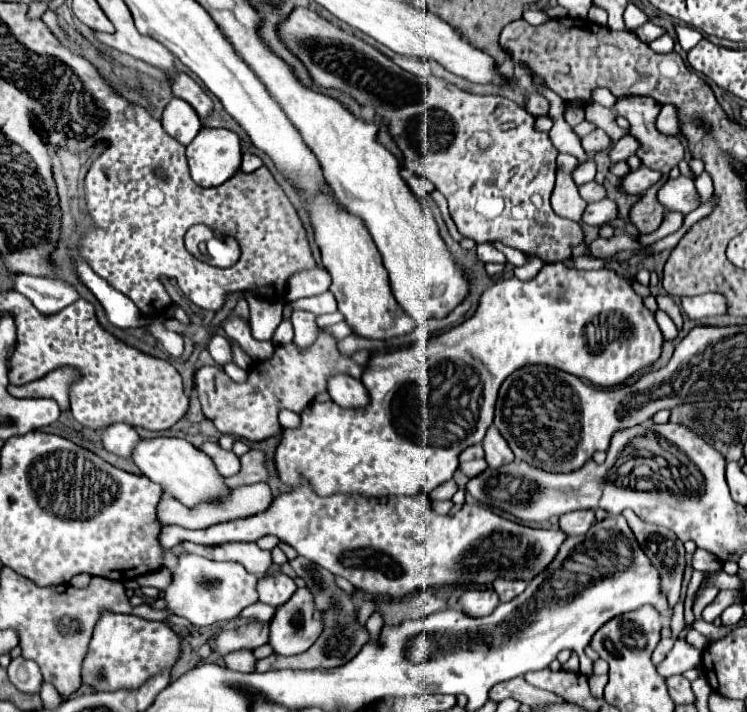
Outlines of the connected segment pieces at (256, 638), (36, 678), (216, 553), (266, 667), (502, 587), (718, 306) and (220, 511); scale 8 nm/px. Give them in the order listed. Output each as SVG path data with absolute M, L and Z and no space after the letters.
M249 622L249 624L243 624L239 628L233 628L233 630L221 630L213 644L211 644L211 650L213 654L217 656L227 656L231 652L239 652L239 650L255 650L263 644L269 642L269 624L263 624L263 622Z
M23 656L11 660L11 664L9 664L9 680L11 680L13 686L17 686L21 692L27 692L27 694L39 692L41 682L43 682L37 662L27 660Z
M183 542L183 550L213 560L239 562L255 576L263 576L271 566L271 552L261 550L255 542L229 542L221 546L199 546L193 542Z
M295 558L289 562L293 566L293 570L297 572L299 578L303 578L307 582L307 586L311 588L313 596L315 596L315 606L317 610L323 612L323 620L325 620L325 634L321 634L321 638L305 652L299 656L279 656L279 654L271 654L265 660L257 662L257 672L269 672L269 670L283 670L283 668L291 668L291 670L315 670L315 668L337 668L347 664L353 656L359 654L359 650L369 642L369 634L365 628L357 628L357 612L353 606L353 600L347 592L343 592L335 580L333 574L329 574L325 568L305 560L305 558Z
M497 578L493 582L493 586L499 592L501 602L509 602L509 600L513 600L517 594L521 594L527 588L527 582L525 580L505 580L505 578Z
M707 292L691 298L681 298L681 308L689 318L701 320L707 316L717 316L717 314L727 314L727 298L717 292Z
M259 482L259 484L245 484L245 486L229 488L229 494L223 500L205 500L205 502L197 504L195 508L187 508L177 498L163 498L161 506L157 508L157 514L159 514L161 522L165 522L165 524L177 524L177 526L191 528L191 530L203 530L203 528L209 528L209 526L215 526L221 522L249 518L259 512L265 512L271 506L271 502L273 502L273 496L271 496L269 486L265 482Z

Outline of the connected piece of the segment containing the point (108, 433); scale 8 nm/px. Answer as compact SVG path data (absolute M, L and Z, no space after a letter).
M111 424L101 434L103 448L107 452L123 456L123 458L129 458L129 454L133 452L133 446L139 440L141 440L139 434L129 424Z

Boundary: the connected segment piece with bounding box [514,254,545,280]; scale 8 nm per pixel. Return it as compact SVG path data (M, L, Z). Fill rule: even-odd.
M525 254L525 258L527 258L527 262L525 262L523 266L514 269L514 275L517 278L521 278L521 280L529 280L529 278L533 278L533 276L545 266L545 262L543 262L541 258L533 256L533 254Z

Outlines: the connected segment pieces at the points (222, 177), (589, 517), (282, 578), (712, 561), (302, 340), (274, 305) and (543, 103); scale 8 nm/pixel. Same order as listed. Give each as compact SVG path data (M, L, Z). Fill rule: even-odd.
M203 128L187 146L187 160L199 186L219 186L233 178L241 166L239 136L223 128Z
M577 510L573 514L565 514L559 518L559 528L561 532L565 532L567 536L577 536L577 534L585 534L595 522L595 514L591 510Z
M275 572L271 576L263 576L257 582L259 600L269 604L269 606L281 606L281 604L285 604L293 596L295 590L297 590L295 580L289 578L287 574L283 574L283 572L281 574Z
M697 548L693 552L693 568L703 570L703 572L713 572L721 568L721 562L717 562L717 558L713 558L713 554L709 554L707 550Z
M293 310L293 328L295 328L295 338L293 342L299 348L307 348L313 344L313 340L317 338L317 324L315 324L315 314L307 312L307 310Z
M247 290L249 302L249 324L252 336L261 341L273 340L273 334L281 323L281 302L265 302L255 290Z
M531 92L525 100L525 110L535 118L545 116L549 112L549 100L541 92Z

